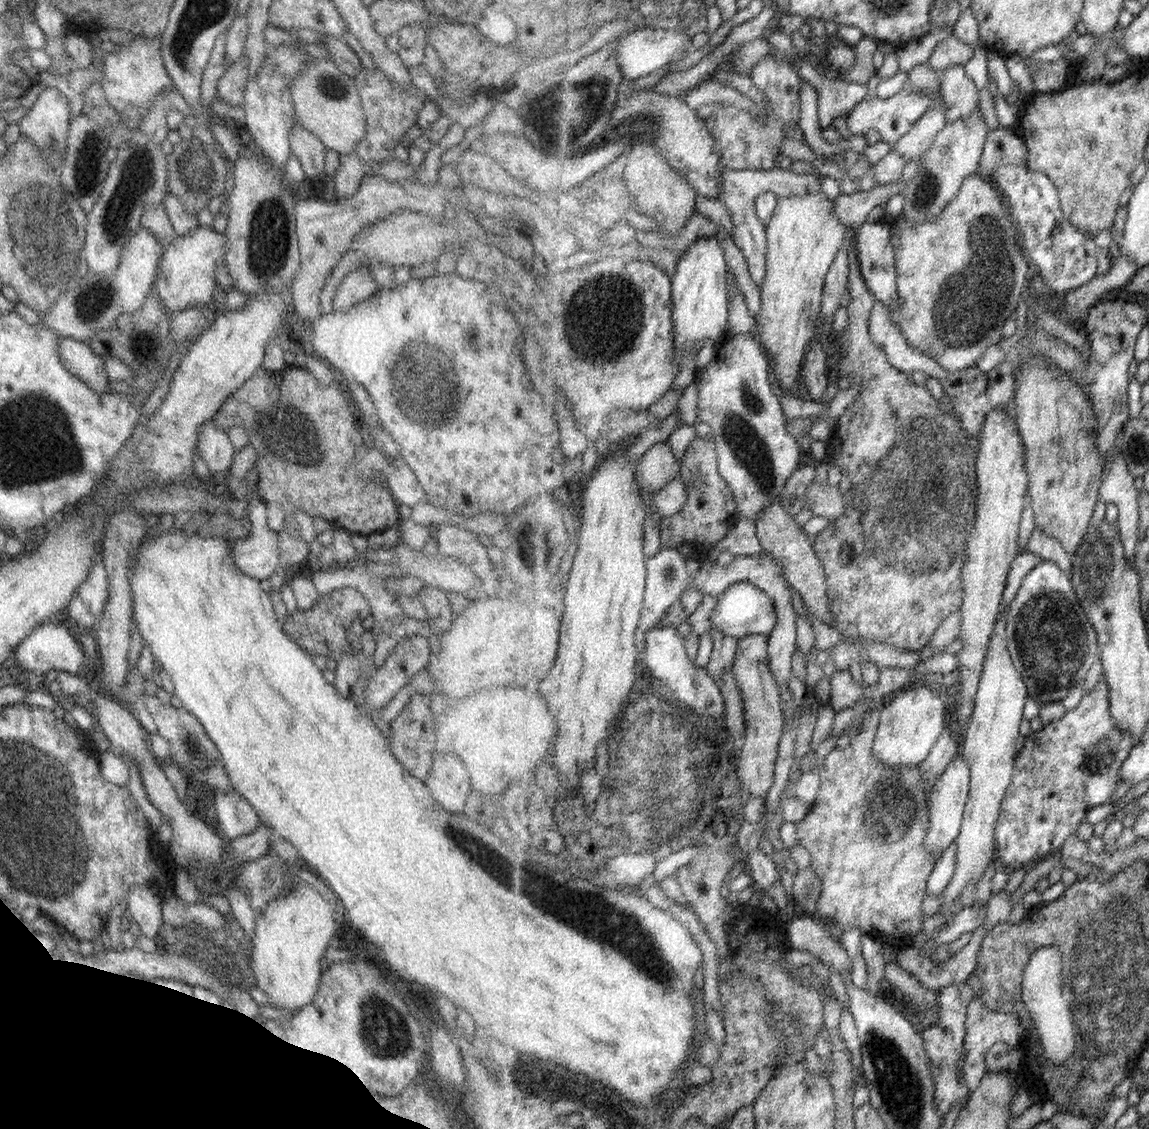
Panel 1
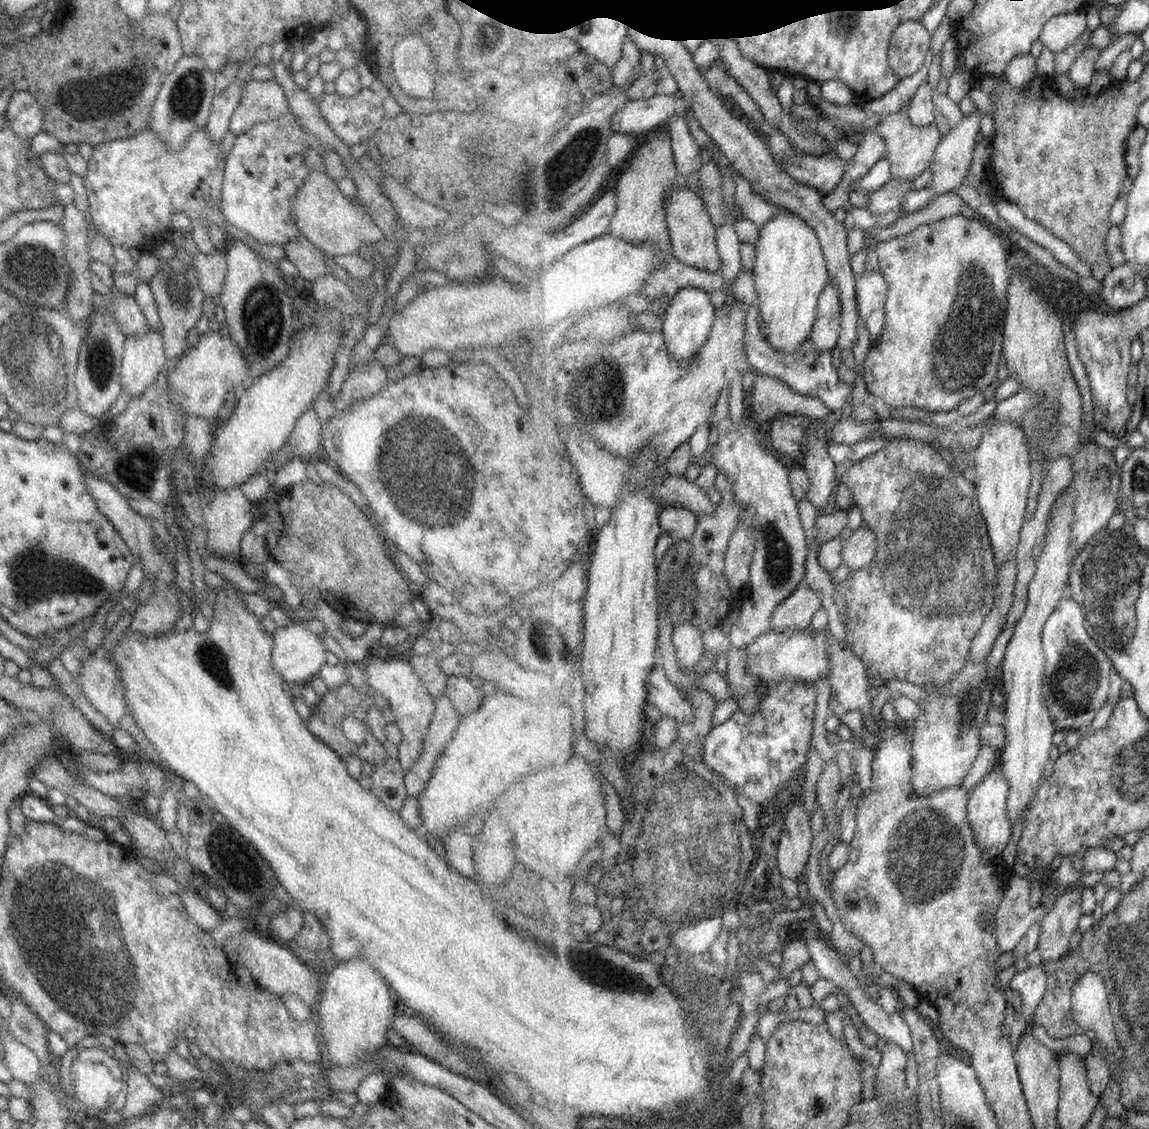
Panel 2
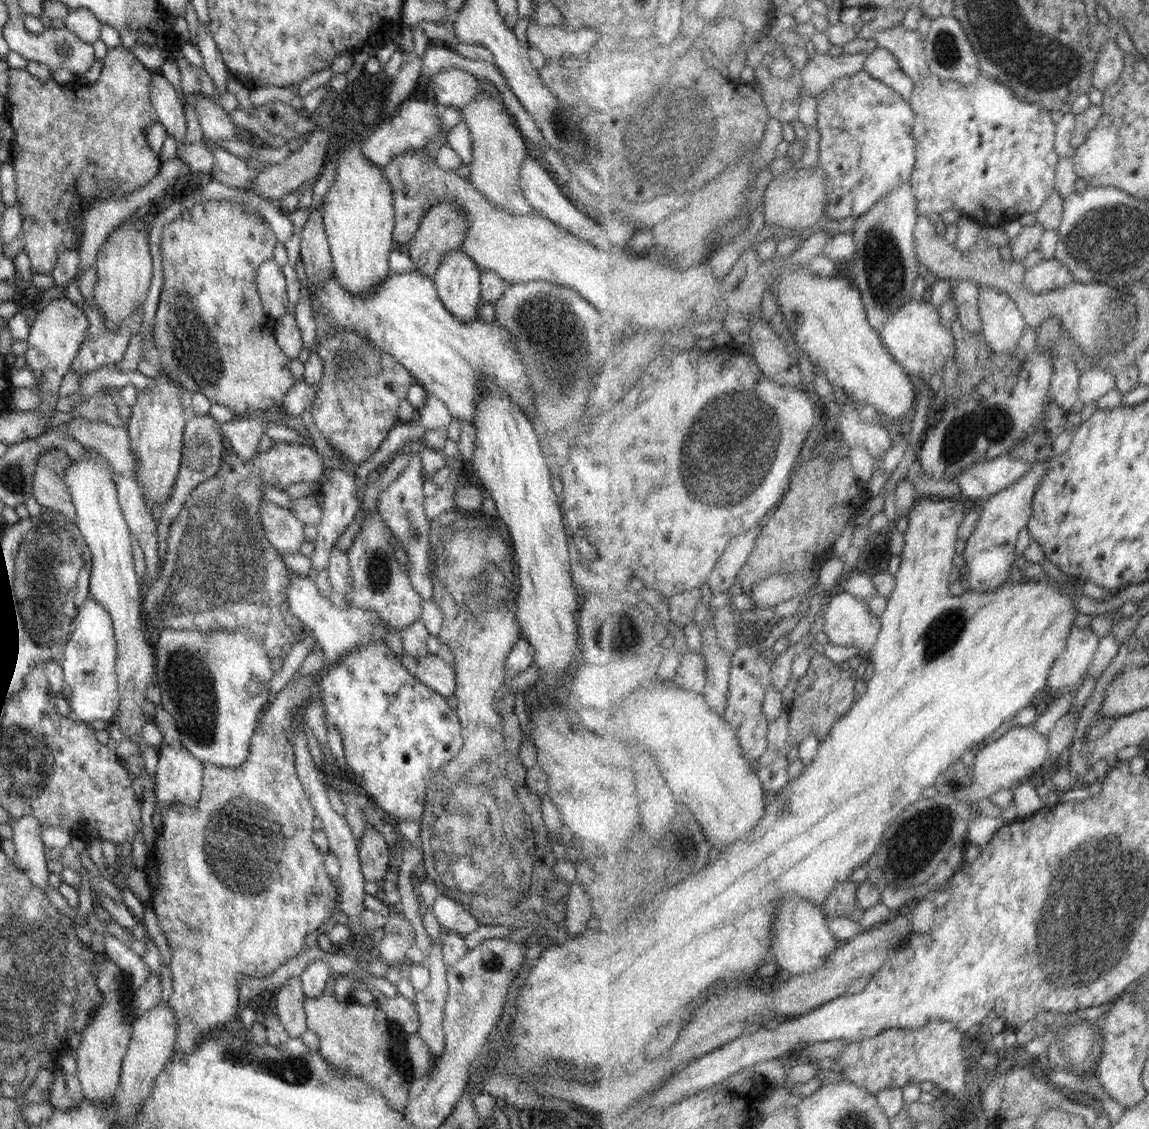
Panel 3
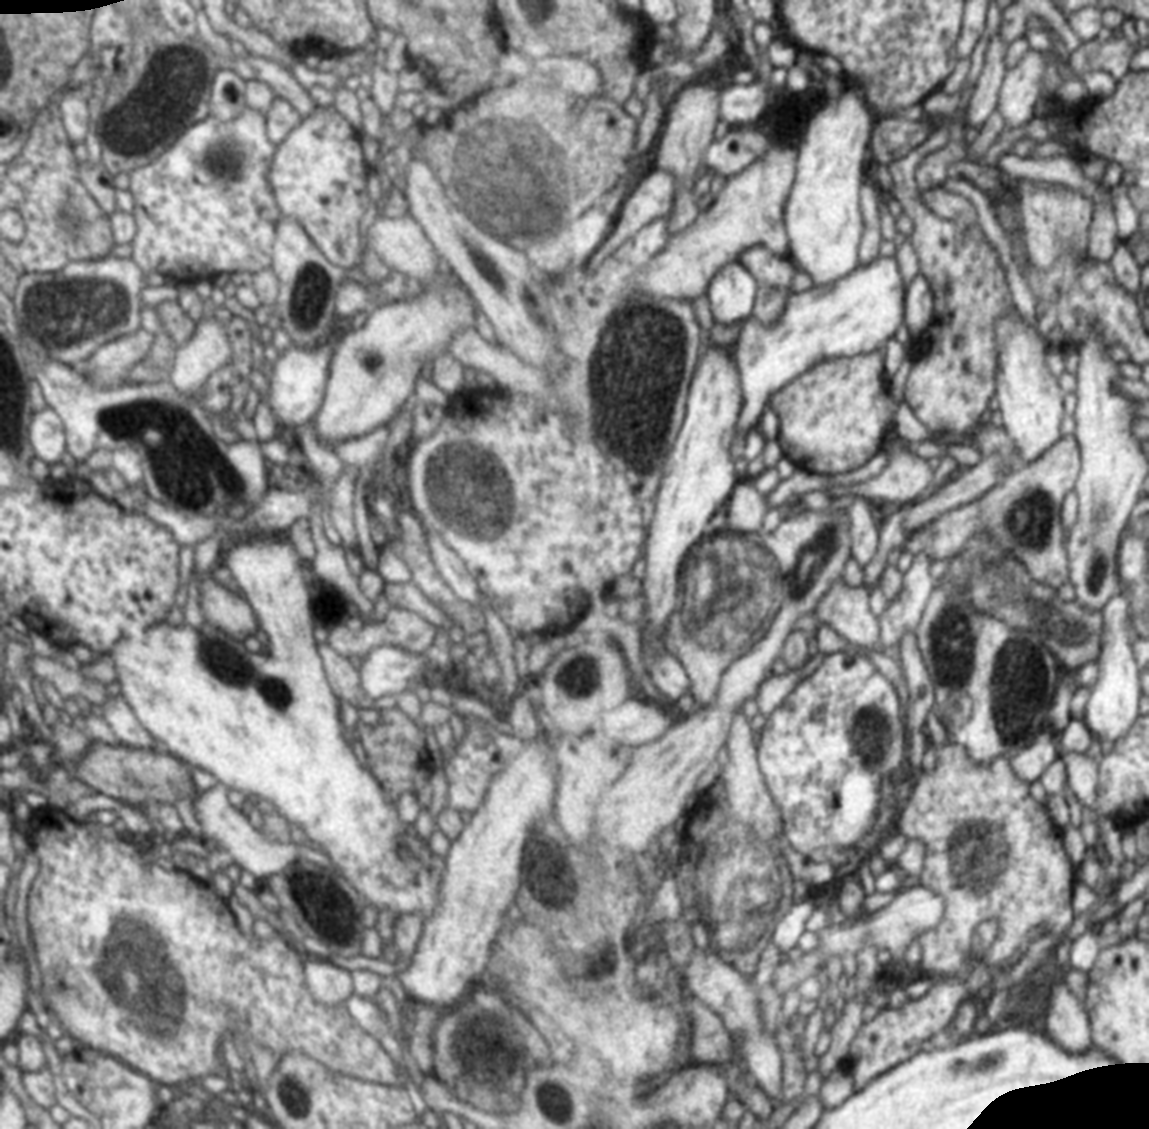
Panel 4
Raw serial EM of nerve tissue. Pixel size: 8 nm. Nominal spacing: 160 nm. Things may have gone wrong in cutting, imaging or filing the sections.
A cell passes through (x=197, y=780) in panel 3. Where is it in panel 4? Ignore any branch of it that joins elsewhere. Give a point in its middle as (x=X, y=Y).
(x=1029, y=766)

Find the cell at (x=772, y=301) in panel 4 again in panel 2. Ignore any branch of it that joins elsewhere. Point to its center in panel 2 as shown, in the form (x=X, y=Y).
(x=692, y=228)

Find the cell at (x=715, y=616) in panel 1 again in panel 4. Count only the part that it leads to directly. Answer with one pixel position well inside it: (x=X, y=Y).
(x=905, y=614)

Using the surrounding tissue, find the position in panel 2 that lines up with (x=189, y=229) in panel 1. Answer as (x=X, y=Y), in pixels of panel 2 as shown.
(x=176, y=339)

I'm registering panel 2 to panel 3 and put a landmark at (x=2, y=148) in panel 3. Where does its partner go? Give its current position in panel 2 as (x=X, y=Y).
(x=1145, y=152)

